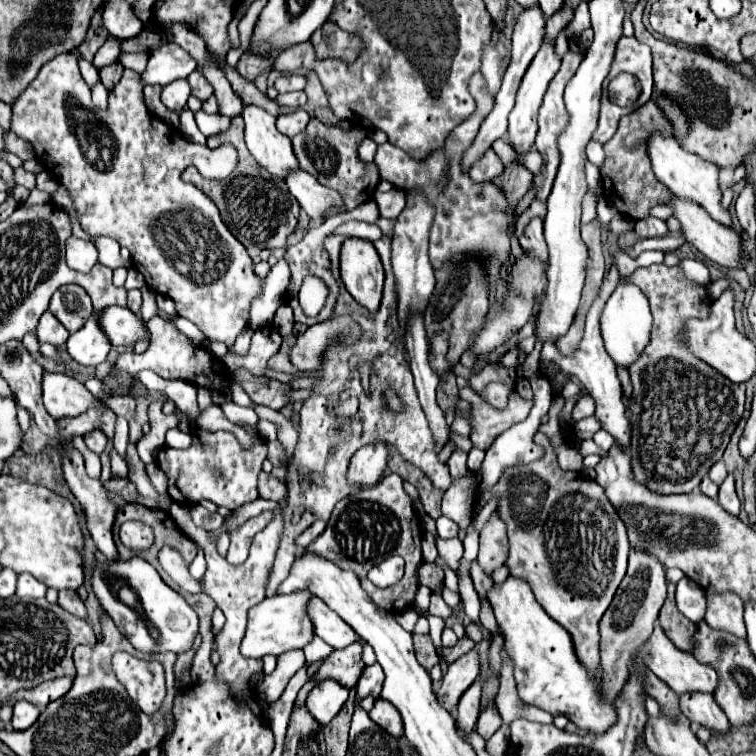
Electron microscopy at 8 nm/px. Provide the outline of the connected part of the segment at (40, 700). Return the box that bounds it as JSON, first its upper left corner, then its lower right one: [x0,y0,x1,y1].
[15,678,73,706]

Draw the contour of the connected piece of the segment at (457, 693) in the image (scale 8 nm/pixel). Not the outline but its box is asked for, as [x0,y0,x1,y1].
[435,650,479,714]

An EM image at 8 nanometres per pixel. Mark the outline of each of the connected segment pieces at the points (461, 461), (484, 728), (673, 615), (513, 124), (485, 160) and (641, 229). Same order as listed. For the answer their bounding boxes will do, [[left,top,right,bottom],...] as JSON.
[[447,450,469,478],[475,704,501,740],[659,590,695,652],[507,44,561,154],[469,148,503,182],[635,218,667,238]]

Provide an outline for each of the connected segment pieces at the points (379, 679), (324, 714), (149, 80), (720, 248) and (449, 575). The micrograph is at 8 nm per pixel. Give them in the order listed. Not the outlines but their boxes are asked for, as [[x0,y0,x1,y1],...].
[[357,662,383,698],[307,680,349,726],[141,44,195,84],[663,196,743,268],[437,558,457,592]]

